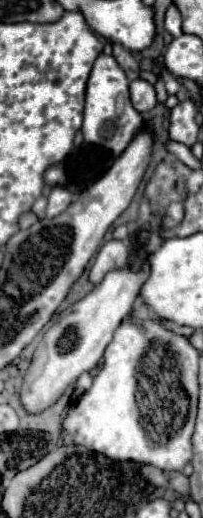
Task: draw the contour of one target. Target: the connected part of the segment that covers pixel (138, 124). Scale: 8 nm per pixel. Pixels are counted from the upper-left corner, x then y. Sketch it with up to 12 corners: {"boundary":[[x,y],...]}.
{"boundary":[[100,53],[86,83],[84,141],[120,155],[144,117]]}

